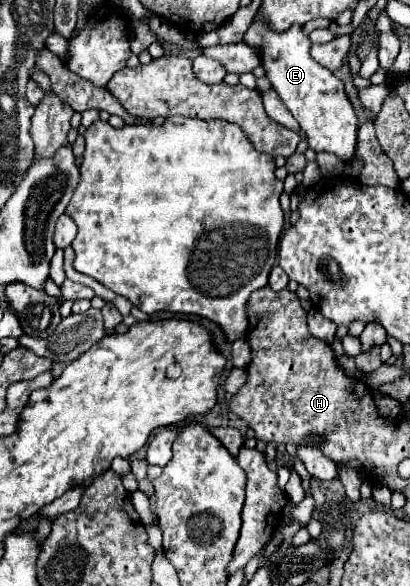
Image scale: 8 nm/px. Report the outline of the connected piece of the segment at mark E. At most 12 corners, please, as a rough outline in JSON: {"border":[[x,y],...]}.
{"border":[[295,25],[243,41],[315,153],[349,161],[357,115]]}

